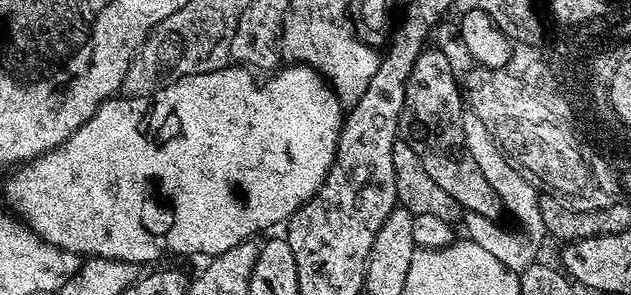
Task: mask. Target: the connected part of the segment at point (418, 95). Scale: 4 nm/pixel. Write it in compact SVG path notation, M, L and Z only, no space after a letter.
M436 46L426 47L415 58L415 66L411 66L411 78L407 78L403 114L399 118L397 130L400 139L405 140L407 146L415 150L415 154L419 154L419 162L423 162L423 170L427 170L427 174L431 174L435 183L443 190L447 190L447 194L451 194L451 198L455 198L455 202L461 205L466 213L486 216L488 220L497 220L499 214L503 212L501 197L491 186L491 182L483 178L483 170L479 170L479 162L475 162L475 158L471 158L471 150L467 150L467 138L463 134L466 113L461 112L461 104L463 108L463 88L459 83L458 73L454 72L451 62L447 62L447 54L443 54Z

